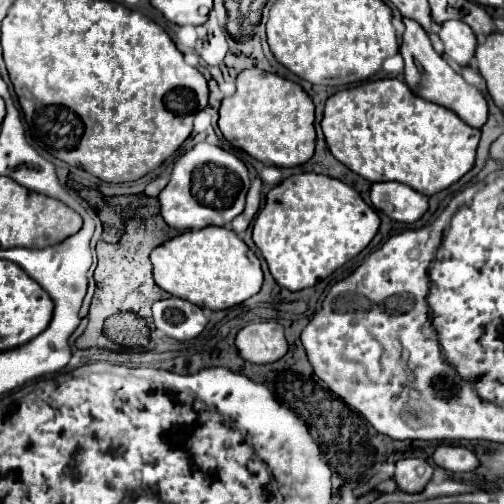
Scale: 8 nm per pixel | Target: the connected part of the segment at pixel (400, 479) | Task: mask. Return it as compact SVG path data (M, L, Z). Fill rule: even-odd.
M405 458L405 460L397 462L393 478L401 490L421 492L425 488L425 484L431 480L431 474L433 474L433 468L423 458ZM419 466L425 468L423 474L417 474Z

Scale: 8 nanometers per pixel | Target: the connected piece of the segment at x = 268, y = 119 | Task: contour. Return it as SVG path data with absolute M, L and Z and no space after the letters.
M251 68L251 70L243 70L237 76L235 94L223 98L221 108L219 108L219 130L231 146L247 152L251 158L261 160L267 166L287 168L287 166L303 164L313 156L313 150L315 150L315 126L313 126L315 116L313 116L313 112L315 112L315 106L313 106L309 94L299 84L285 80L281 76L269 74L269 72L261 72L259 68Z

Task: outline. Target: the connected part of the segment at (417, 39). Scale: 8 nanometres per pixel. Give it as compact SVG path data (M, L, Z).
M405 18L405 34L403 34L403 42L401 42L401 56L405 62L405 82L407 86L421 98L441 104L449 110L453 110L463 122L467 122L473 128L481 128L487 122L489 116L489 106L487 106L487 98L471 84L467 84L463 80L461 74L457 74L445 60L443 56L439 56L433 46L431 40L427 36L427 32L421 28L419 22Z

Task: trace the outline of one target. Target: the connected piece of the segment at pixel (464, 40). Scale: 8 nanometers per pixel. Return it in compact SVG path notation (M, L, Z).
M447 20L441 26L439 38L445 46L445 54L449 58L453 58L457 64L467 66L469 60L475 56L477 38L471 32L471 28L467 24L463 24L461 20Z

